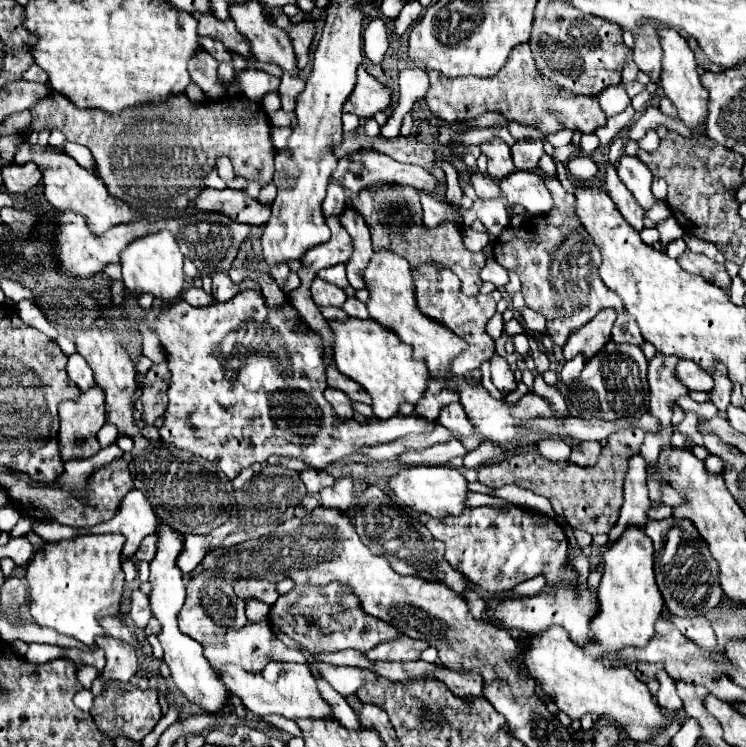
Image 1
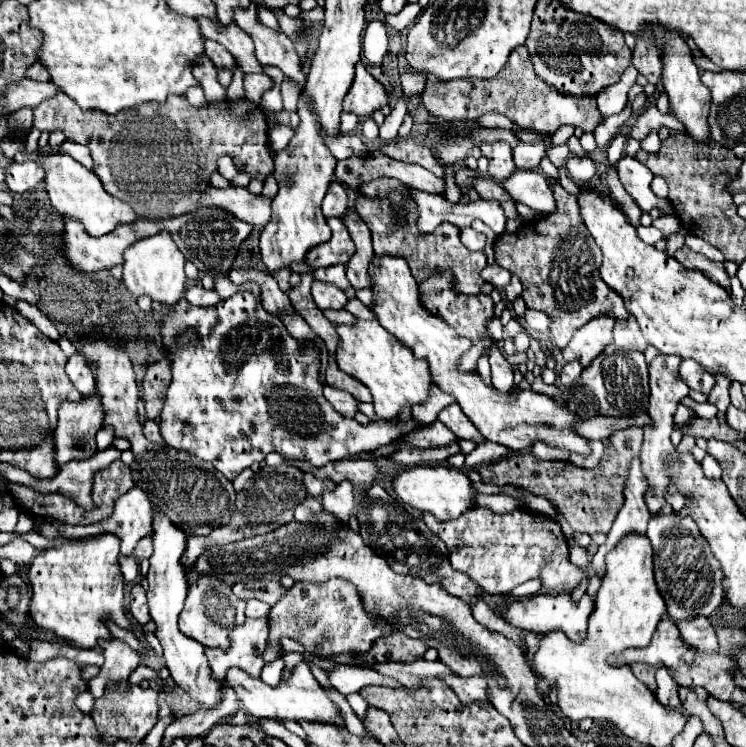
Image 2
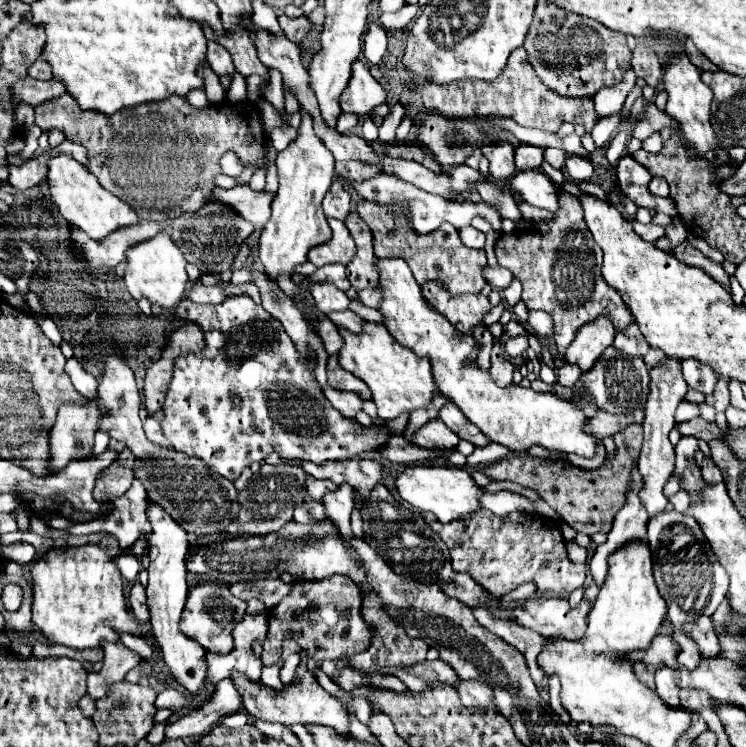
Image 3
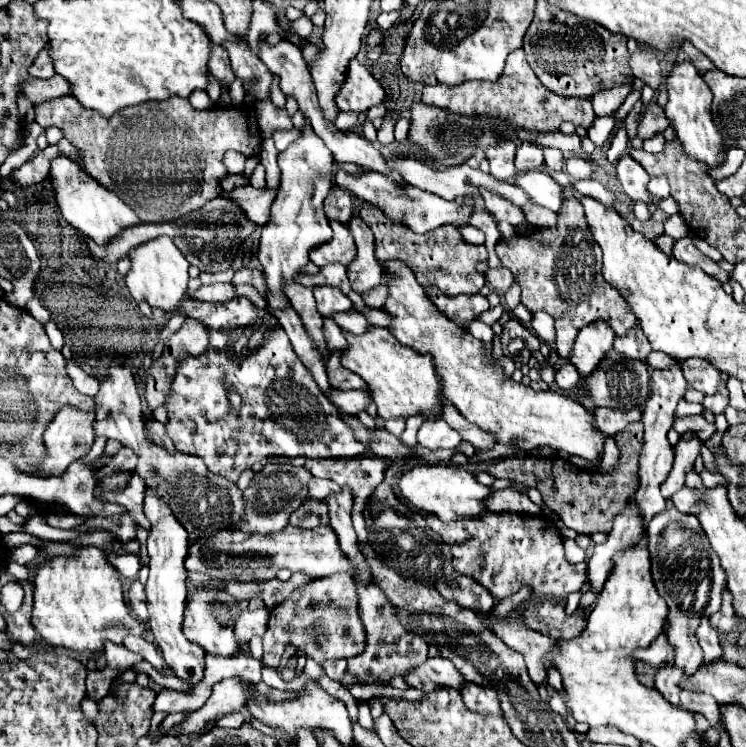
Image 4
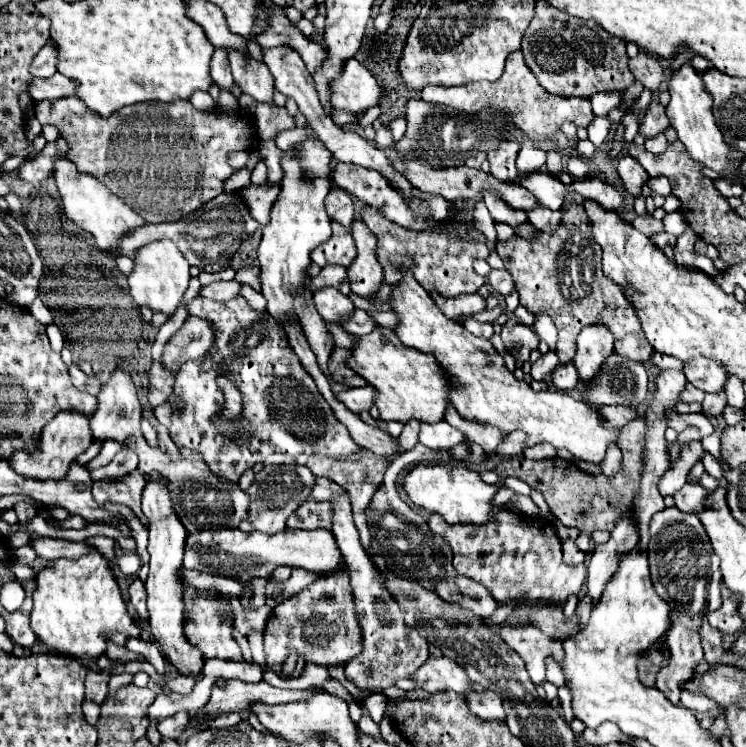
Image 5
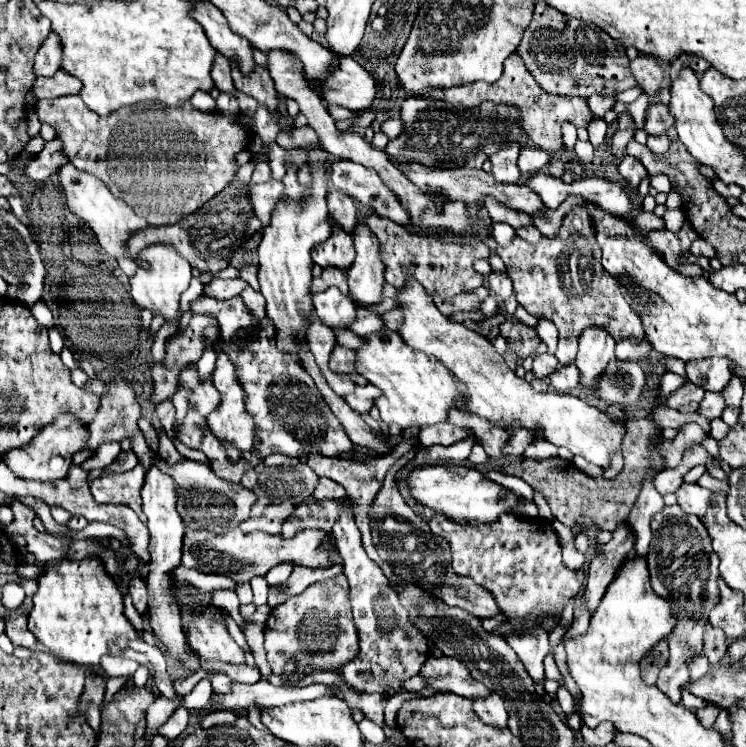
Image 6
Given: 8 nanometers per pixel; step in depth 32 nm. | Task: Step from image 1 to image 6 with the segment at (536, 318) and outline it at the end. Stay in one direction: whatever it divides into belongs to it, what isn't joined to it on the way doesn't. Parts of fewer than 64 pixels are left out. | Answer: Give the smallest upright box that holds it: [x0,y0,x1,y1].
[536,320,558,354]

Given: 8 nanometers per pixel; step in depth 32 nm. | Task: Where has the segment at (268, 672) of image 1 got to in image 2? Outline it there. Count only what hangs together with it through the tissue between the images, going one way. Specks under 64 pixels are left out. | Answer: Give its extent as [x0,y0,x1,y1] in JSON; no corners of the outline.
[261,658,284,686]

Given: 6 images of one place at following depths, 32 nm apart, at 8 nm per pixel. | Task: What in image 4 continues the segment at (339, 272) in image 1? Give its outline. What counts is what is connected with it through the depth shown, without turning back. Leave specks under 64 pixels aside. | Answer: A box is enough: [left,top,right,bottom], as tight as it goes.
[312,264,350,294]

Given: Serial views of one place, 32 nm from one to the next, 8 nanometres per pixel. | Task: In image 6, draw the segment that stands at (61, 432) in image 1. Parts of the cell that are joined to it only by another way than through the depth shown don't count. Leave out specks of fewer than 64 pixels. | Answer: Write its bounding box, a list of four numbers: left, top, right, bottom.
[4,416,86,482]

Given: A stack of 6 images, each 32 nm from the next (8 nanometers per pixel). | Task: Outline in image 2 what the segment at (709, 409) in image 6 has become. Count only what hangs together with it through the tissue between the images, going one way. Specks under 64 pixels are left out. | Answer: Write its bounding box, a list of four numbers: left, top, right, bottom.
[708,376,730,412]

